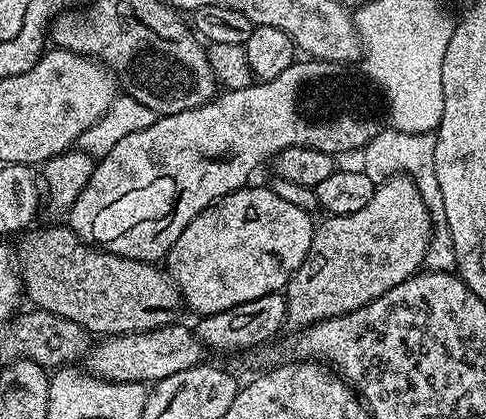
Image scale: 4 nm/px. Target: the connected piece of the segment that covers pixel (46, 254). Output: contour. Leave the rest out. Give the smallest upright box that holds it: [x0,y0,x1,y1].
[16,224,180,336]

